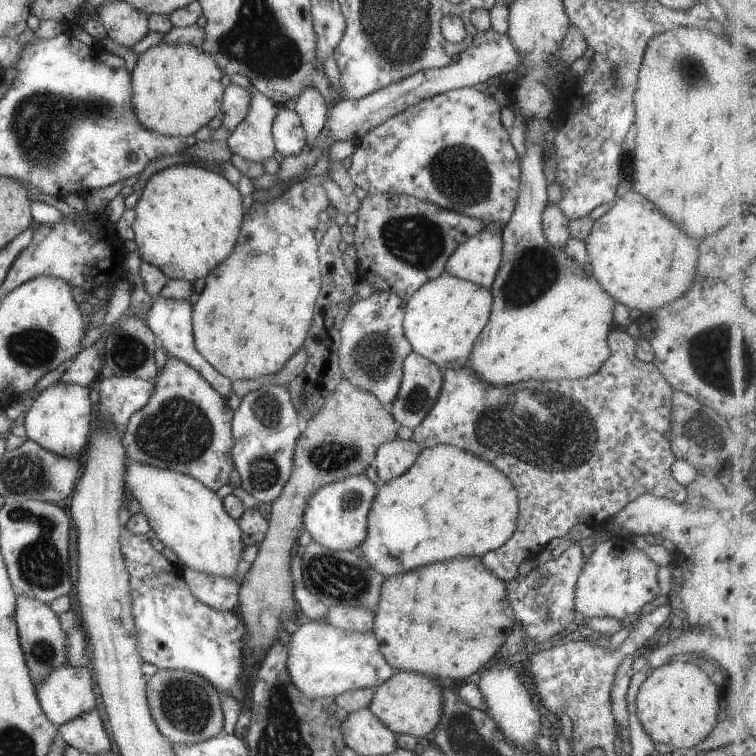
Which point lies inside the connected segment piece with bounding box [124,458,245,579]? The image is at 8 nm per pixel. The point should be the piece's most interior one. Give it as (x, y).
(187, 517)

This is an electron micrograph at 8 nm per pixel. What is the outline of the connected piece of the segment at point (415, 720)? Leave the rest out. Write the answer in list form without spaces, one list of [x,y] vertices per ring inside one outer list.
[[[396,671],[383,684],[374,687],[368,709],[391,732],[408,734],[422,743],[428,741],[437,726],[442,709],[442,690],[445,682],[411,671]]]

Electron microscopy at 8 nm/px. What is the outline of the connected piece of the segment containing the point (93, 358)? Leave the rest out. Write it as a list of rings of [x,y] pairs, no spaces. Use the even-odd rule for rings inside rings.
[[[97,345],[83,347],[69,362],[69,368],[60,374],[63,383],[73,383],[86,387],[96,376],[100,376],[103,349]]]

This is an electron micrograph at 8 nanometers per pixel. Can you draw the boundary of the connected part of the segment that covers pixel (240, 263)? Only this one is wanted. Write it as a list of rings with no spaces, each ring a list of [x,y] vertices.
[[[337,141],[334,142],[328,150],[328,171],[322,175],[312,176],[297,181],[291,184],[289,190],[284,190],[278,197],[275,197],[270,203],[259,204],[251,203],[251,206],[247,209],[242,218],[240,229],[233,245],[233,248],[227,253],[227,256],[223,258],[221,262],[218,262],[205,276],[204,287],[199,294],[197,302],[192,304],[191,322],[192,322],[192,335],[194,340],[194,347],[197,352],[213,367],[219,374],[225,376],[230,381],[241,379],[259,379],[265,375],[274,375],[281,367],[301,348],[302,342],[306,337],[306,332],[309,330],[312,323],[312,314],[314,311],[314,302],[317,298],[320,289],[320,266],[318,263],[318,243],[313,236],[315,227],[317,226],[318,219],[317,214],[321,211],[325,211],[329,202],[326,197],[326,192],[322,187],[322,180],[330,178],[329,166],[336,161],[341,160],[354,151],[355,143],[349,141]]]

